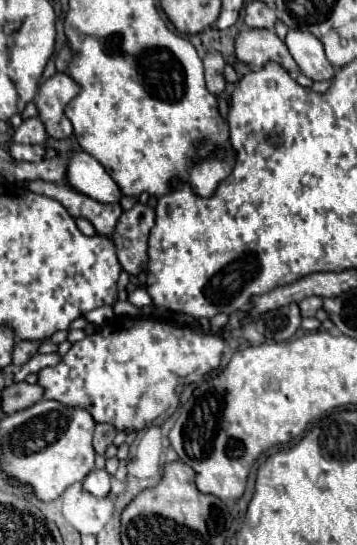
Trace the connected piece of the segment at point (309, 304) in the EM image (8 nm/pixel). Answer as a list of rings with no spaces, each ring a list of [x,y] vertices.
[[[306,297],[298,305],[300,305],[300,311],[302,311],[302,317],[314,317],[316,311],[322,307],[322,297]]]

